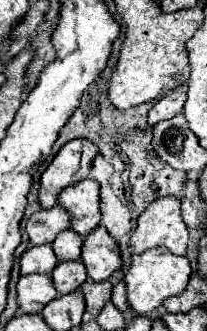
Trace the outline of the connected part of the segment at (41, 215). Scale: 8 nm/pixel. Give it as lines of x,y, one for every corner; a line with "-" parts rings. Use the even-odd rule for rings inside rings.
56,204
50,210
40,210
32,214
26,222
26,232
32,246
42,246
54,242
54,238
70,228
70,214

